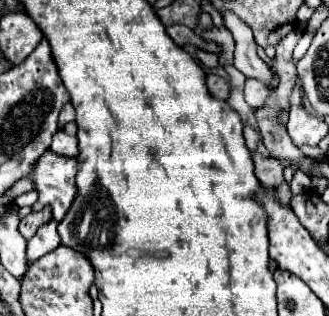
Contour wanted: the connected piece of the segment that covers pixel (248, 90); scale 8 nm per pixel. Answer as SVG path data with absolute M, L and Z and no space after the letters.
M247 79L247 83L245 83L245 101L247 101L253 109L265 105L267 93L269 93L269 89L267 89L263 83L259 83L257 79Z

